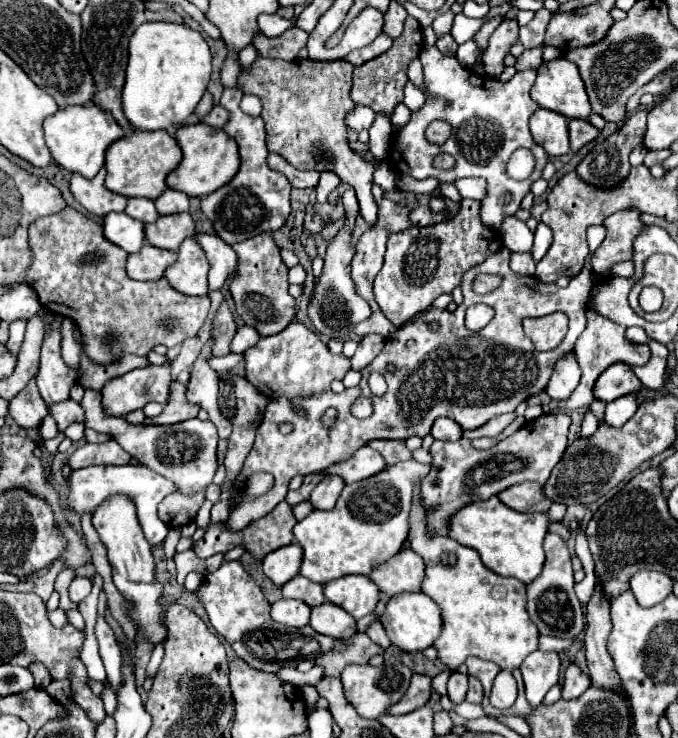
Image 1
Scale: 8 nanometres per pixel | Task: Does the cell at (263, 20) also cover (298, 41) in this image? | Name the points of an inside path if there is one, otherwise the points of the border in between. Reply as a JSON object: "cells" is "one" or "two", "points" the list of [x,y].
{"cells":"two","points":[[259,32],[262,32],[266,37],[274,38],[280,37],[280,35],[283,35],[288,29],[291,29],[295,26]]}

